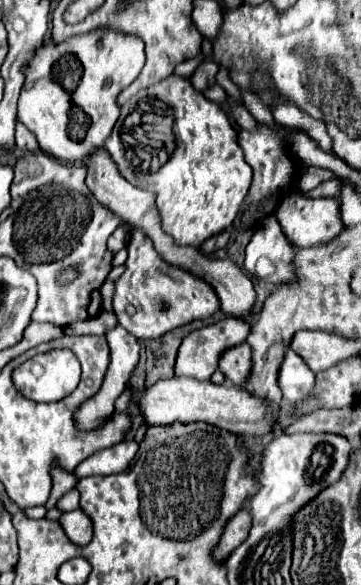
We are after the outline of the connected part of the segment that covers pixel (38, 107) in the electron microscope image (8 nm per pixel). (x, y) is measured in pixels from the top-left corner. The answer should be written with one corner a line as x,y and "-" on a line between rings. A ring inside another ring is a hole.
100,27
68,37
62,43
48,41
36,49
24,69
24,89
18,99
18,121
38,139
42,151
68,163
78,163
90,151
104,145
120,115
116,97
144,67
144,41
138,35
-
74,115
74,133
68,133

